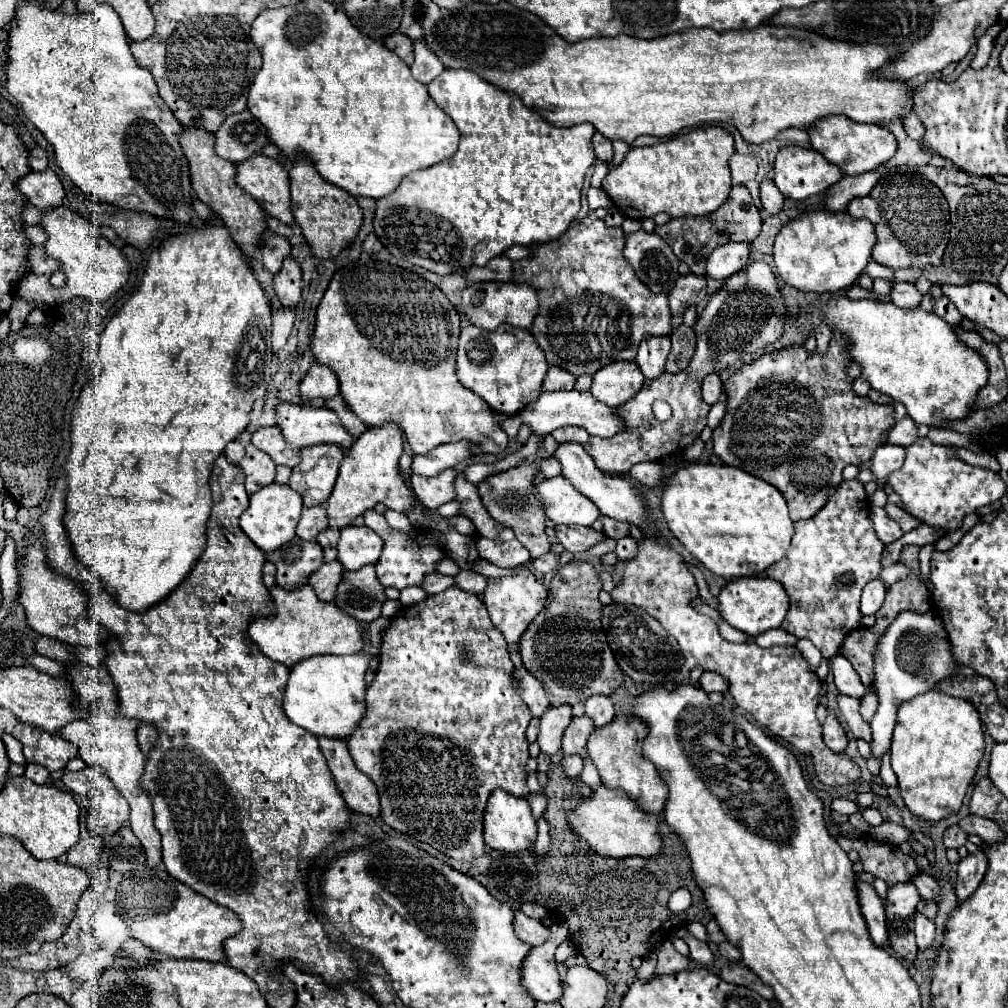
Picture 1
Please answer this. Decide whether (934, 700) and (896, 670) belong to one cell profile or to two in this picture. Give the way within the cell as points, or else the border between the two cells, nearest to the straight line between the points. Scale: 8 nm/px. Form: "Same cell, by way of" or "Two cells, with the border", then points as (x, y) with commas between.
Two cells, with the border (891, 749), (892, 736), (897, 724), (898, 708), (904, 702), (914, 698), (914, 696), (925, 694), (935, 689)

